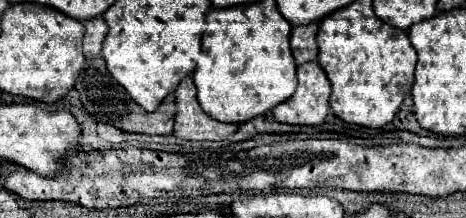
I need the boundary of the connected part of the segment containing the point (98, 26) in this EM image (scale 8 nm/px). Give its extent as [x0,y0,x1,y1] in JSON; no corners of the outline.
[83,16,109,58]

